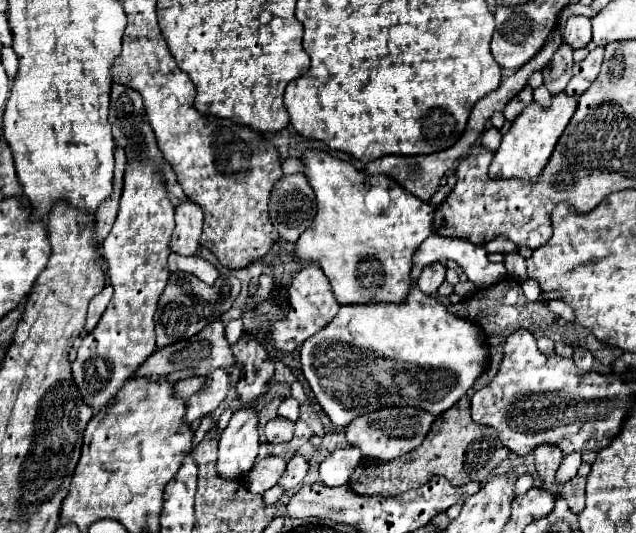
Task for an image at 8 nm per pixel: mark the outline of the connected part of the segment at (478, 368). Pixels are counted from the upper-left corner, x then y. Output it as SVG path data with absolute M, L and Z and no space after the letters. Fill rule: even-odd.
M431 235L419 245L413 255L411 289L403 303L343 305L337 317L319 333L315 333L315 337L307 339L299 351L305 379L335 427L345 427L353 419L379 411L383 407L419 407L437 417L453 407L485 371L489 349L485 345L485 333L481 331L481 327L451 315L443 303L439 303L431 295L421 293L417 287L417 277L421 269L433 261L455 261L457 265L461 265L461 269L465 269L468 280L477 287L493 285L503 275L507 275L503 263L491 263L487 259L487 251L483 245L473 245L453 237Z

